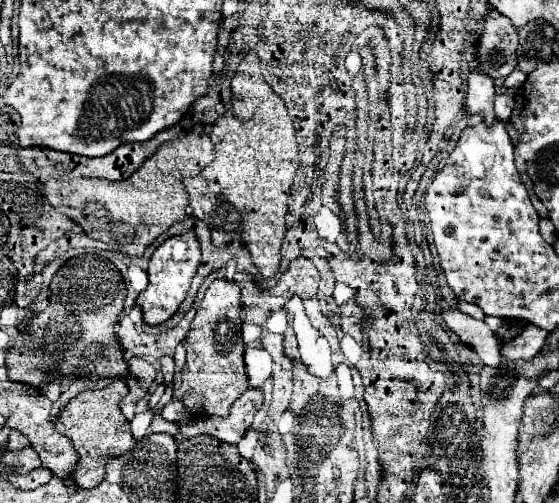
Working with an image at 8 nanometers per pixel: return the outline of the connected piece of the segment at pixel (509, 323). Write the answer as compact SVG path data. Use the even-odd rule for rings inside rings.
M503 318L499 330L495 332L495 336L497 336L497 340L499 340L499 346L509 344L511 340L515 340L515 338L521 334L523 328L525 328L525 322L515 320L515 318Z

